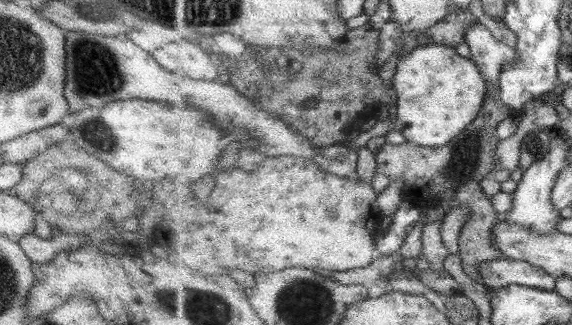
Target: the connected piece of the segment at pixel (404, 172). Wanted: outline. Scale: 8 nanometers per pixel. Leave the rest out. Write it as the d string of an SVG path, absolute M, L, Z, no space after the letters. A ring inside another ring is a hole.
M487 83L487 87L486 103L479 116L455 139L451 139L447 146L423 147L409 141L402 145L392 145L387 141L376 155L377 173L387 174L391 178L391 183L395 180L405 182L403 199L410 200L419 209L420 219L427 216L428 210L436 209L444 198L451 198L450 210L469 206L469 220L459 235L459 257L463 261L465 273L482 284L479 265L504 257L503 252L493 242L494 228L500 223L501 214L495 210L492 197L483 189L482 183L483 179L490 177L495 168L499 123L515 117L504 105L499 86L493 89Z

